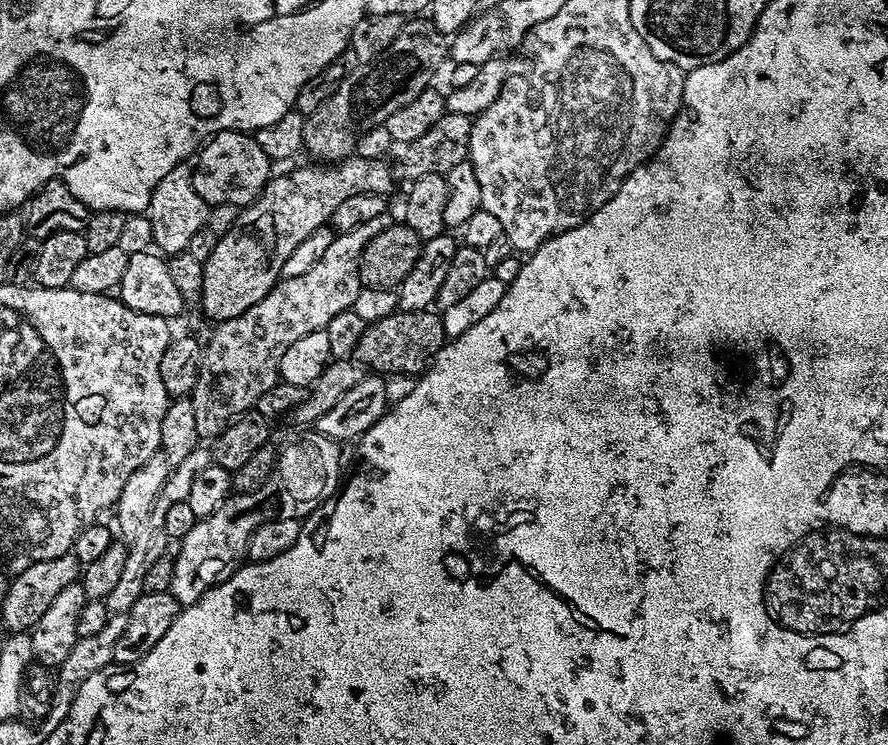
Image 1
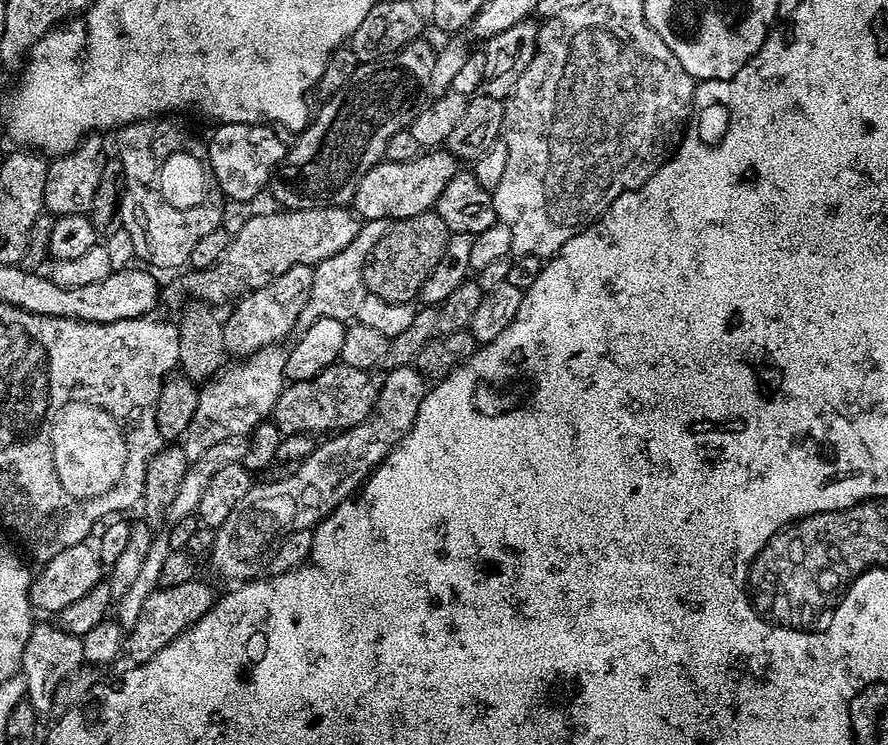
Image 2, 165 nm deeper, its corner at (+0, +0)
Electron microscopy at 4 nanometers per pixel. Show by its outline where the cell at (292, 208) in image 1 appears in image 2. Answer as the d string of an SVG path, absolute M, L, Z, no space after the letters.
M428 150L406 162L384 160L358 182L354 211L364 220L401 220L435 209L443 188L458 171L458 161L447 150Z

